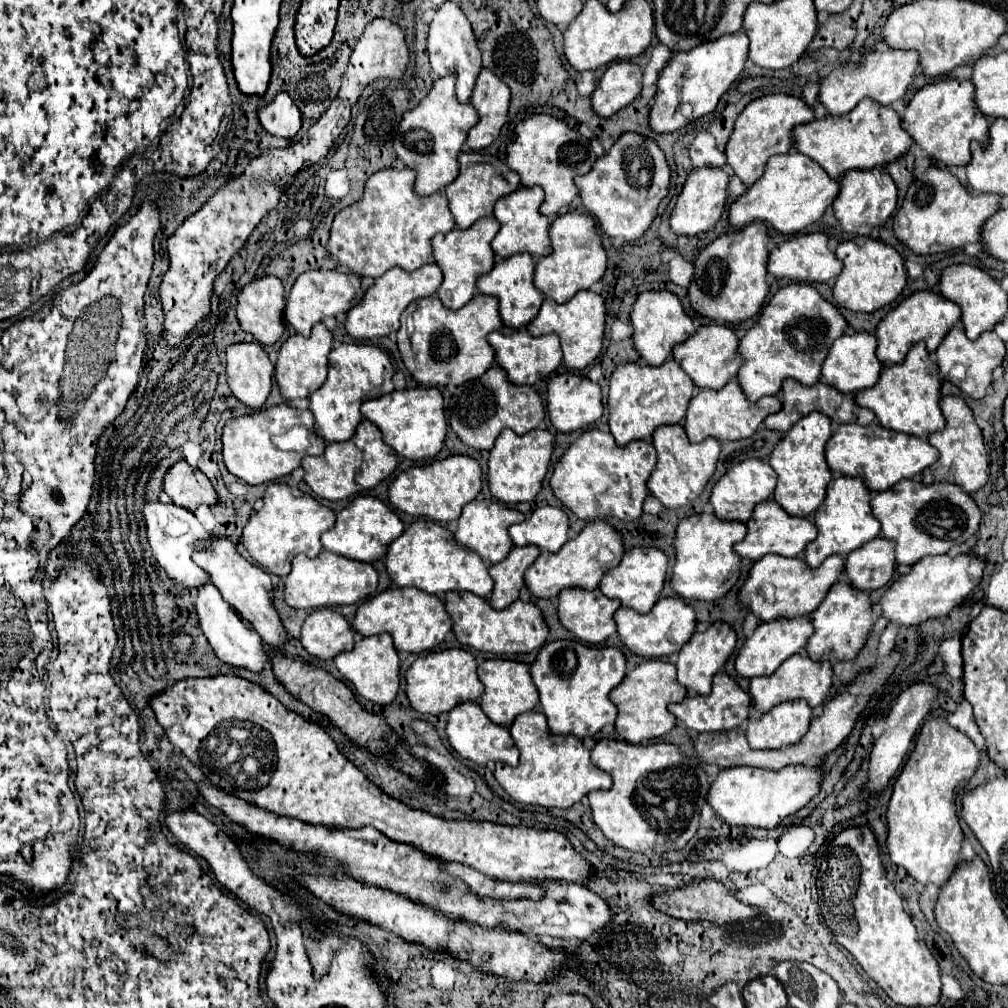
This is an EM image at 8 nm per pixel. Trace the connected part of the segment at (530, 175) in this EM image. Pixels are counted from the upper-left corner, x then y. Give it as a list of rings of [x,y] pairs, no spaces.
[[[535,114],[519,122],[515,128],[515,140],[507,146],[507,166],[521,176],[521,184],[543,188],[545,200],[541,204],[541,214],[545,216],[557,214],[559,208],[571,204],[571,200],[579,194],[573,178],[587,174],[595,160],[597,156],[587,138],[547,114]]]

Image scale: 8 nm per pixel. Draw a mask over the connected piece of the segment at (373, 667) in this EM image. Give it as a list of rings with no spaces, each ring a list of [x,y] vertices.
[[[389,634],[361,638],[351,652],[341,652],[339,656],[335,656],[335,666],[365,700],[385,706],[391,704],[399,692],[399,656]]]

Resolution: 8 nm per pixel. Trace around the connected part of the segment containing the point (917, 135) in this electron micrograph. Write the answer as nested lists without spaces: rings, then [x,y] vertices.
[[[939,80],[923,86],[909,102],[903,114],[903,128],[933,160],[945,166],[965,166],[969,162],[971,142],[987,146],[989,120],[975,104],[975,86],[971,80]]]

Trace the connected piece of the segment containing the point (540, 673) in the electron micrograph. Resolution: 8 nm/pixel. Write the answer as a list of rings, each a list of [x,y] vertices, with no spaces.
[[[553,640],[541,648],[535,664],[531,666],[531,676],[539,690],[541,710],[547,716],[551,732],[565,732],[577,738],[595,736],[605,724],[615,722],[617,718],[617,706],[609,700],[609,692],[625,678],[625,654],[621,648],[595,648],[577,640]]]

